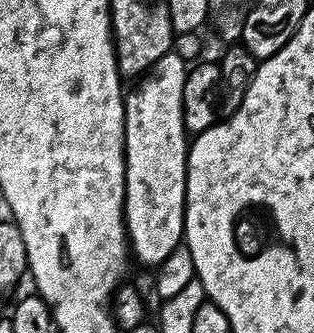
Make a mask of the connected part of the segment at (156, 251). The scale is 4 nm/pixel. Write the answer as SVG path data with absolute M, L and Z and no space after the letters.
M170 51L151 66L143 77L143 83L135 87L135 92L126 96L123 108L125 109L125 153L127 154L127 188L123 198L123 221L127 224L127 241L129 251L143 263L158 265L173 253L175 247L183 243L183 206L187 204L187 149L189 146L189 133L183 124L183 98L185 97L185 77L189 70L188 64L185 65L184 59L177 54L177 51Z

